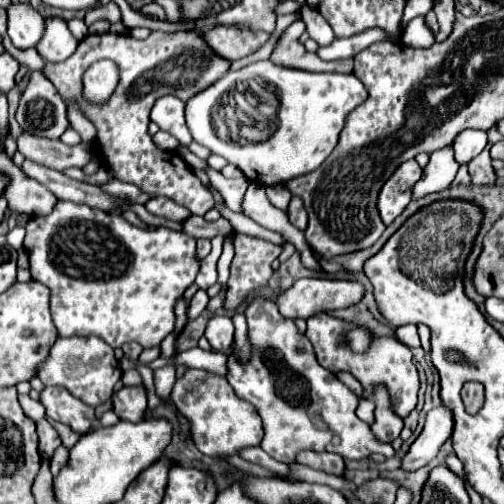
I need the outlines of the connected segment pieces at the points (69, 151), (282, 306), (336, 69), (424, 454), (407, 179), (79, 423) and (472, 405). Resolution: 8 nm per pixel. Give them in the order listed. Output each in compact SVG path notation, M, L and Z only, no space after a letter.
M23 133L19 137L17 147L25 155L25 159L31 159L55 171L63 171L67 167L83 167L91 159L91 147L85 143L69 147L63 145L59 139L47 141L43 137L35 137L29 133Z
M299 279L275 297L275 305L285 319L309 319L315 313L343 309L363 297L363 287L351 281Z
M287 29L277 43L271 61L283 67L295 67L305 71L331 71L331 73L349 73L353 69L353 59L343 61L321 61L319 55L307 53L305 47L299 43L299 37L305 29Z
M439 405L427 413L427 421L419 437L413 441L405 457L401 459L403 471L415 471L427 465L439 451L439 447L451 437L453 415L447 407Z
M409 159L403 165L399 165L399 169L395 169L395 173L387 179L377 201L377 209L385 225L389 225L407 207L407 203L413 197L415 181L419 181L419 177L421 167L415 159Z
M45 387L41 393L41 403L45 405L47 417L53 421L69 425L77 433L85 433L95 423L93 407L75 399L67 389L61 387Z
M477 381L465 383L463 391L461 391L461 397L463 397L467 413L477 415L481 411L481 407L483 407L483 387L481 387L481 383L477 383Z

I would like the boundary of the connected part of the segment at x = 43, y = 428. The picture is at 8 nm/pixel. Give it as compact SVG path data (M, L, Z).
M41 419L41 421L37 423L37 433L39 433L39 451L41 451L47 459L51 459L53 451L61 445L61 439L59 439L57 431L49 425L47 419Z

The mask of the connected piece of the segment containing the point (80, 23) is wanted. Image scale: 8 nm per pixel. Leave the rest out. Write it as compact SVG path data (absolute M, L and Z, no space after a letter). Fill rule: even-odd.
M69 19L67 21L67 25L69 25L69 29L71 29L71 33L81 41L85 35L87 35L87 25L85 25L85 21L83 19Z

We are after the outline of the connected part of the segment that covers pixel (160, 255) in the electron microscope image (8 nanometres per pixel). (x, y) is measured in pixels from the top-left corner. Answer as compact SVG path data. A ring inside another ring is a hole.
M59 201L49 215L29 219L25 229L31 275L51 289L51 315L61 337L97 335L117 349L129 341L137 341L143 347L155 347L173 333L177 319L175 305L183 291L195 283L199 273L199 257L193 237L163 225L141 229L119 215L109 215L101 209L73 201Z

